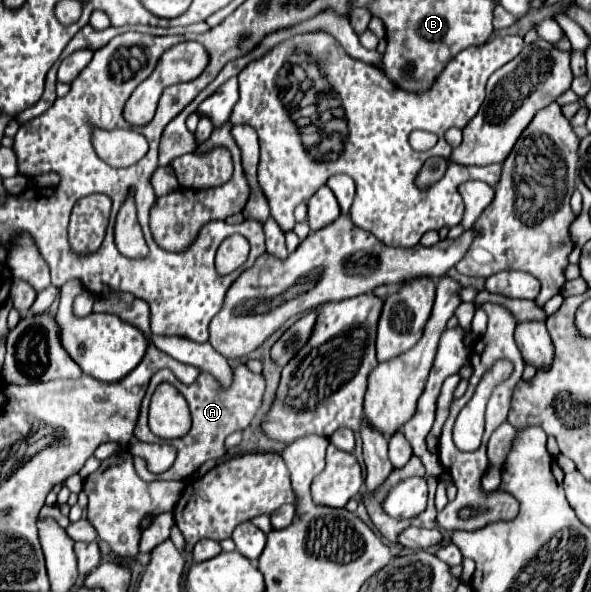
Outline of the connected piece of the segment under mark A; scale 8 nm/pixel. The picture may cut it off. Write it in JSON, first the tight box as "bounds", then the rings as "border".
{"bounds":[134,365,264,481],"border":[[[238,365],[234,369],[234,383],[228,391],[220,391],[218,389],[218,383],[212,375],[208,373],[200,373],[198,379],[192,383],[192,385],[184,385],[180,383],[172,371],[168,369],[160,369],[152,379],[150,379],[150,385],[148,385],[148,391],[146,391],[146,397],[142,401],[142,409],[140,409],[140,419],[138,419],[138,425],[136,425],[136,431],[134,435],[140,439],[140,441],[146,441],[146,443],[162,443],[160,437],[156,437],[150,429],[148,429],[148,403],[150,403],[150,397],[156,389],[158,383],[162,381],[168,381],[172,383],[188,401],[190,405],[190,411],[192,411],[192,429],[188,431],[188,435],[180,437],[180,439],[172,439],[172,441],[166,441],[168,445],[172,445],[176,449],[176,461],[172,463],[172,467],[164,473],[150,473],[148,471],[148,465],[146,465],[146,459],[142,457],[134,457],[134,467],[136,467],[136,473],[144,479],[144,481],[154,481],[154,479],[164,479],[164,481],[184,481],[186,477],[194,475],[202,463],[206,463],[208,459],[218,459],[226,453],[222,453],[222,447],[224,447],[224,439],[234,433],[234,431],[244,431],[252,417],[256,415],[258,411],[258,405],[260,405],[260,399],[262,399],[262,393],[264,393],[264,377],[262,375],[252,375],[246,365]]]}

